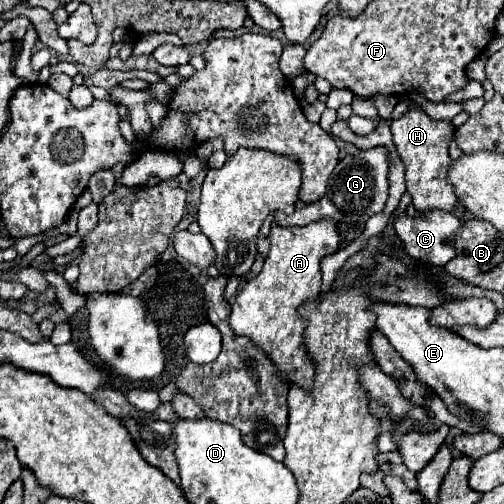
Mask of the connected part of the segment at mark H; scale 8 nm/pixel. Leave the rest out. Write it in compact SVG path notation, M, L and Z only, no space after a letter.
M410 106L406 114L392 120L392 134L394 144L400 154L400 158L406 164L406 188L412 196L412 204L420 214L440 208L444 212L452 212L456 206L456 194L454 186L448 182L448 168L450 168L450 156L448 146L454 136L454 128L450 120L432 120L422 108Z

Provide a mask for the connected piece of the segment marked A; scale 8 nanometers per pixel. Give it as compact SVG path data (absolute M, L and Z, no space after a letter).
M322 218L318 222L306 224L306 226L280 226L276 222L272 222L272 230L270 230L270 254L264 260L264 268L262 272L252 278L250 282L244 284L244 288L236 294L236 300L232 304L232 314L230 314L230 326L238 336L246 336L250 340L254 340L268 356L272 356L272 362L284 372L288 374L288 380L292 380L292 357L302 357L304 364L310 364L303 369L294 373L293 382L300 388L304 388L306 392L312 390L314 383L315 365L304 347L304 328L306 328L306 320L298 314L298 306L304 302L310 302L318 296L320 286L322 286L322 272L320 272L320 262L324 256L334 254L340 248L340 234L338 234L338 222L332 218Z

